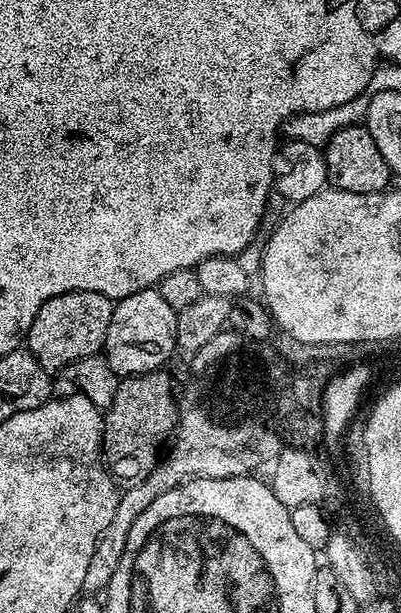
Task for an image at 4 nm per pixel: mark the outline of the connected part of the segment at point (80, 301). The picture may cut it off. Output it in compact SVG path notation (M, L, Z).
M68 291L64 295L56 295L45 301L36 311L36 319L32 319L32 327L26 332L25 348L48 371L57 371L68 363L92 357L103 352L108 335L108 323L112 323L112 311L115 302L96 291Z

